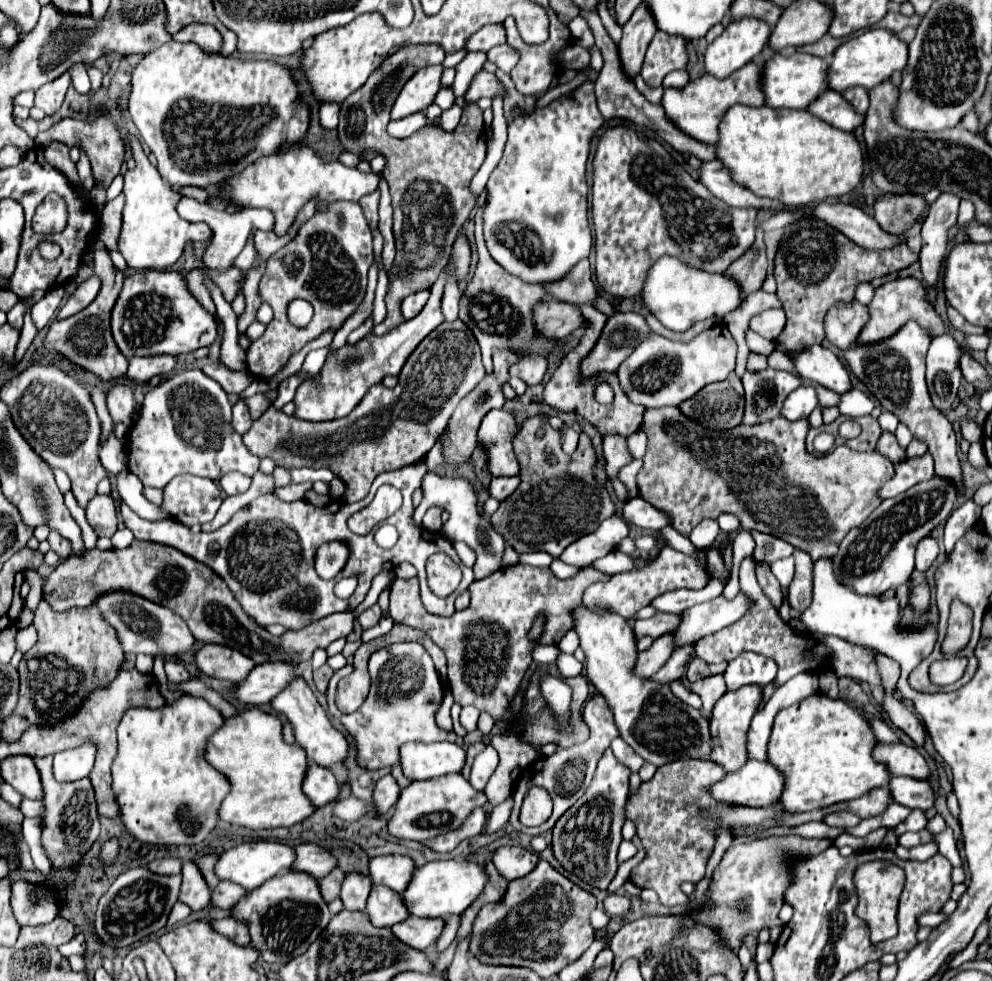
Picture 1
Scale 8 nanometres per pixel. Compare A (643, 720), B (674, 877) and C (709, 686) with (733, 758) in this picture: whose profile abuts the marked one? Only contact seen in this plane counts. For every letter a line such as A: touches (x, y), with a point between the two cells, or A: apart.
A: touches (711, 735)
B: touches (719, 764)
C: touches (717, 702)

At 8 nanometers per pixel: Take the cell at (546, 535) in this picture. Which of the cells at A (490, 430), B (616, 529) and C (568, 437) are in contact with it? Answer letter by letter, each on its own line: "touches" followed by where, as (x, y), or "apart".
A: touches (514, 451)
B: touches (585, 533)
C: touches (561, 446)

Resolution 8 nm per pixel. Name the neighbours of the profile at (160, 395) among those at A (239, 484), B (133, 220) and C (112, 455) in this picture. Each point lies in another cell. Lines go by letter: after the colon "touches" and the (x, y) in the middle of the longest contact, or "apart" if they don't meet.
A: touches (235, 471)
B: apart
C: touches (126, 455)

